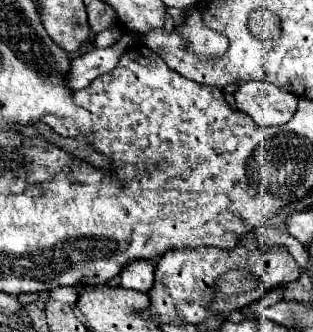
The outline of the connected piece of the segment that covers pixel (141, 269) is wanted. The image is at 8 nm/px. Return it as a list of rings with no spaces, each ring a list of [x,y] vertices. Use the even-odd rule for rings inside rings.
[[[134,262],[128,270],[120,274],[120,286],[126,290],[150,292],[154,286],[154,264],[152,262]]]

